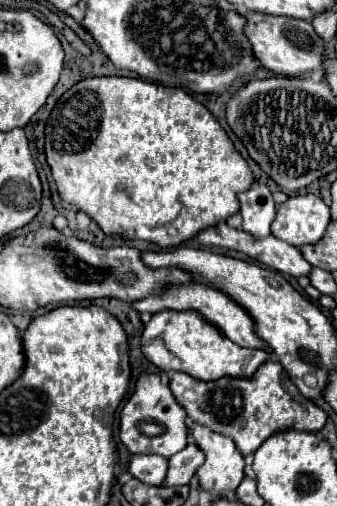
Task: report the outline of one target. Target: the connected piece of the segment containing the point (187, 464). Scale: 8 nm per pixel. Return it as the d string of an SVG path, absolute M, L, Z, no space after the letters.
M189 444L185 450L181 450L169 460L169 470L167 470L167 478L163 480L163 486L189 484L199 462L203 462L203 452L199 452L195 444Z

